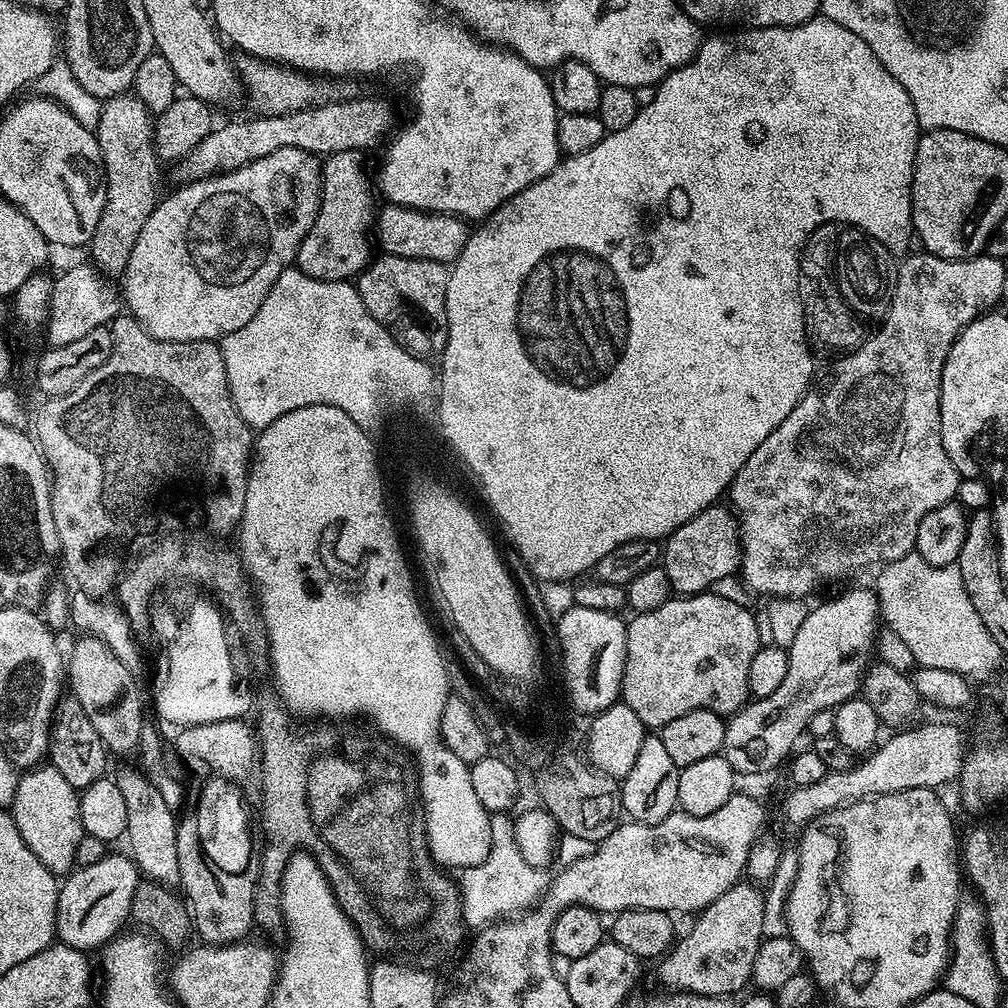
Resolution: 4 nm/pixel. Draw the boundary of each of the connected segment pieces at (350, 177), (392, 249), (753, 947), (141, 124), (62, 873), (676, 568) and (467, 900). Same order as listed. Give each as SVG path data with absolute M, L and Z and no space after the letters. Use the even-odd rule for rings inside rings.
M342 150L333 152L323 161L320 182L320 209L314 218L314 226L306 234L296 252L295 263L300 271L315 280L351 281L356 273L356 260L370 260L370 248L356 248L356 232L364 228L360 212L356 212L356 200L364 200L364 192L374 192L374 180L364 169L364 152ZM344 240L344 244L340 244ZM332 252L344 252L344 256L332 256Z
M389 203L384 207L379 209L374 232L380 235L380 244L384 247L381 249L387 255L433 260L448 266L462 254L470 228L461 217L449 216L447 212L420 212L416 208L404 208L401 204Z
M738 882L726 890L714 902L706 905L695 917L692 932L675 941L674 947L663 957L660 966L660 976L673 989L684 992L694 992L699 996L731 997L731 992L740 992L744 987L749 987L752 979L753 960L760 949L760 941L765 939L762 932L762 912L764 893L755 883Z
M134 94L114 96L103 101L102 105L101 118L94 131L104 159L104 180L108 185L102 218L98 218L98 226L90 241L90 263L101 277L115 282L123 277L130 262L130 250L134 250L134 242L138 242L146 218L150 218L157 206L156 179L160 172L156 169L158 157L152 145L154 120L148 107Z
M37 766L19 777L10 811L18 826L18 834L22 834L22 842L30 846L30 854L34 854L34 858L38 858L53 876L67 877L76 868L78 842L86 834L80 821L77 789L72 788L56 768Z
M713 506L702 510L690 522L678 526L662 544L662 566L672 583L673 593L704 594L711 584L737 575L742 564L740 522L731 507Z
M504 814L491 817L490 854L478 866L463 869L459 873L460 880L458 876L460 915L463 923L467 927L469 924L472 930L479 930L509 914L519 913L535 905L546 887L545 873L530 866L530 862L522 858L522 850L516 840L516 829L513 821L508 819Z

